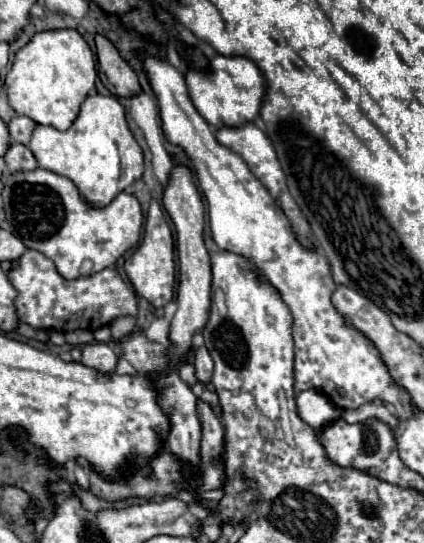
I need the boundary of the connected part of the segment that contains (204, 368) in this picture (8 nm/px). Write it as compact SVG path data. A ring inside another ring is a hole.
M205 347L195 349L193 365L195 365L195 371L197 371L199 383L205 387L211 381L211 375L213 375L213 359L211 359L211 355L209 355L209 351Z

